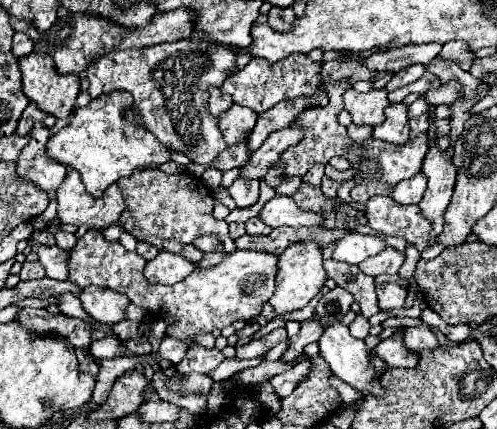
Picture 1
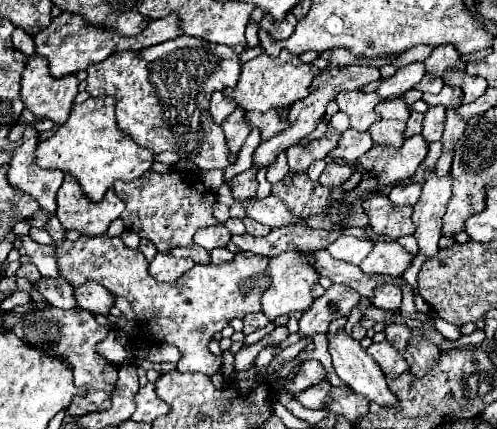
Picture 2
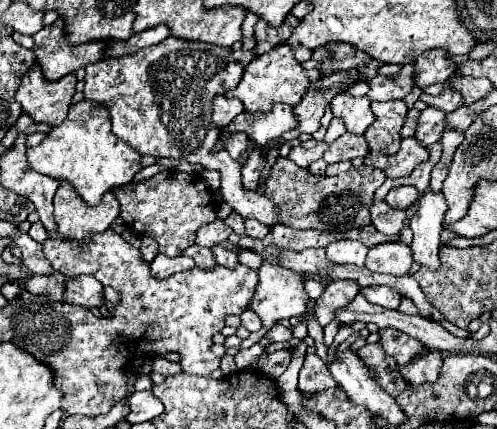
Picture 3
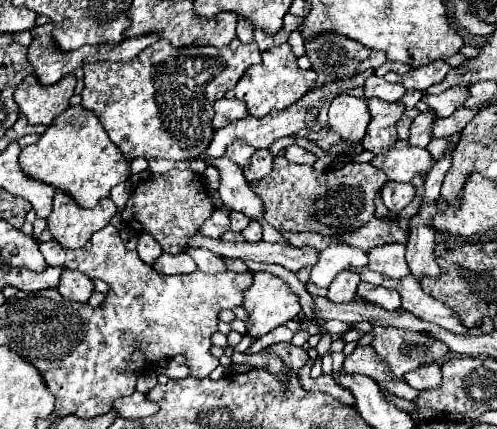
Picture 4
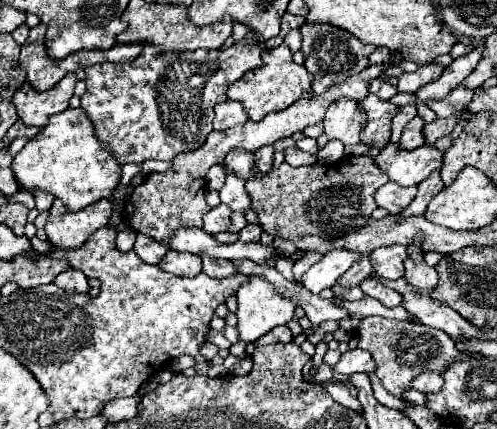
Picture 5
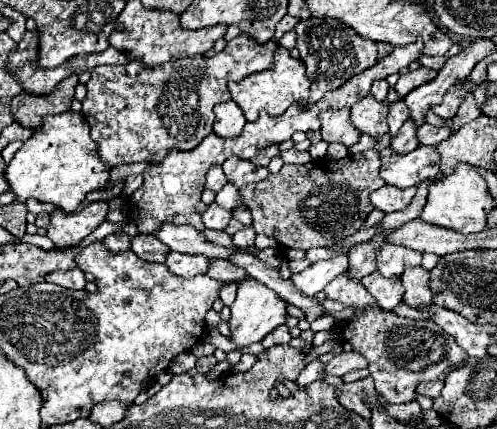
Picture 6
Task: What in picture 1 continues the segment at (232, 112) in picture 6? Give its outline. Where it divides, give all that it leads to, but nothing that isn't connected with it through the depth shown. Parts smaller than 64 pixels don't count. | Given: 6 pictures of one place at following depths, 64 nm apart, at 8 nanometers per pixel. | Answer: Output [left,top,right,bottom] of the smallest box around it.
[208,88,232,118]

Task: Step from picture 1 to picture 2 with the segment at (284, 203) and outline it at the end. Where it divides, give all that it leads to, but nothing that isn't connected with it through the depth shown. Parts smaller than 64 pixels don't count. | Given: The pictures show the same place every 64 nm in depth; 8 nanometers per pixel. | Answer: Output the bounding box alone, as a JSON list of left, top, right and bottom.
[240,196,298,228]

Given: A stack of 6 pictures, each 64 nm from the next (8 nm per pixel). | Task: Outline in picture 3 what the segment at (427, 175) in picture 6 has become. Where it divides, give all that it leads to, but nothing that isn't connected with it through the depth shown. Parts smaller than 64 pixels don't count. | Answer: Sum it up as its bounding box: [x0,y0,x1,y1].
[366,138,428,178]

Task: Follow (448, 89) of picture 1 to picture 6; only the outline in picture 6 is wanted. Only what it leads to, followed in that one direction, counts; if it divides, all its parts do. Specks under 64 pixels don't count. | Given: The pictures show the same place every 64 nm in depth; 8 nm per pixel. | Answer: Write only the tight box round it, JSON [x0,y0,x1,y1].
[432,88,466,118]

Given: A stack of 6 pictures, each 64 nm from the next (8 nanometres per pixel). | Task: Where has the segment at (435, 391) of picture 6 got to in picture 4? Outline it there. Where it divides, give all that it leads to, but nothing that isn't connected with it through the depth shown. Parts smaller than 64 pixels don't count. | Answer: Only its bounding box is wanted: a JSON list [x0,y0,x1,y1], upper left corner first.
[404,364,442,390]

